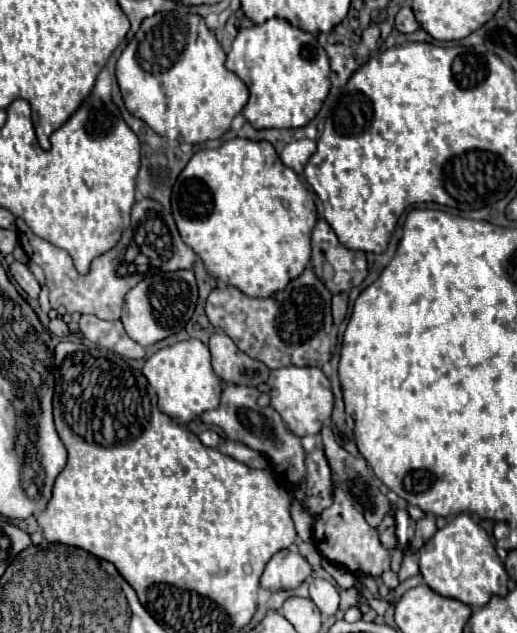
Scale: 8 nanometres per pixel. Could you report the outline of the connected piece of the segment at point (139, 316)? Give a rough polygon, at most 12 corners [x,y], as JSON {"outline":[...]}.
{"outline":[[194,272],[154,274],[126,294],[122,324],[150,346],[192,318]]}

